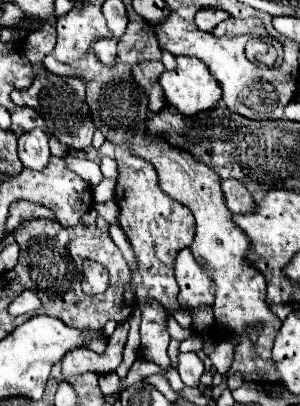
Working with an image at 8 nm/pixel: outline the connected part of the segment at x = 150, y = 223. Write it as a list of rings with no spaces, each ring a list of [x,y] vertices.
[[[127,146],[115,148],[115,160],[119,166],[119,178],[115,188],[115,202],[119,204],[119,224],[125,230],[137,258],[137,272],[133,272],[131,286],[139,300],[153,298],[161,302],[171,314],[179,310],[177,294],[179,286],[173,274],[173,262],[181,248],[191,246],[195,232],[195,218],[191,212],[161,192],[155,176],[155,168],[151,164],[131,156]]]

